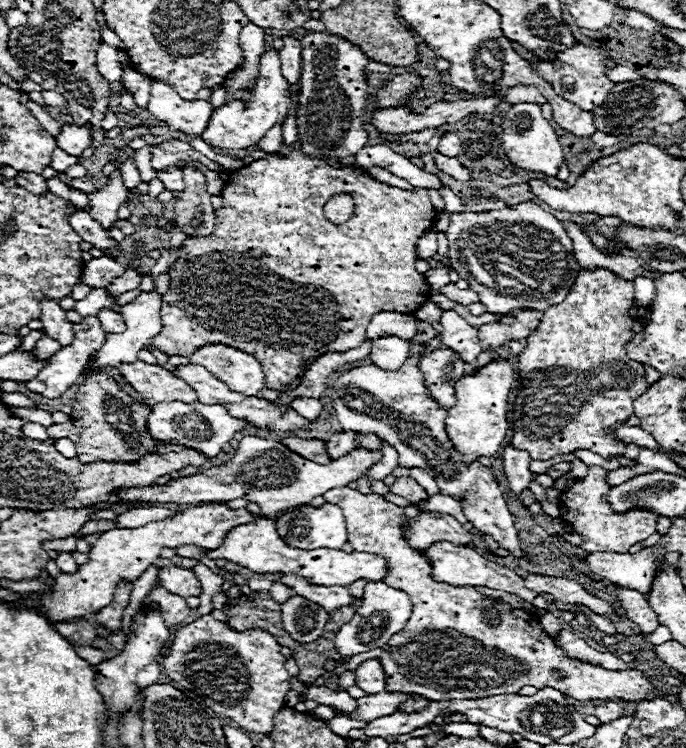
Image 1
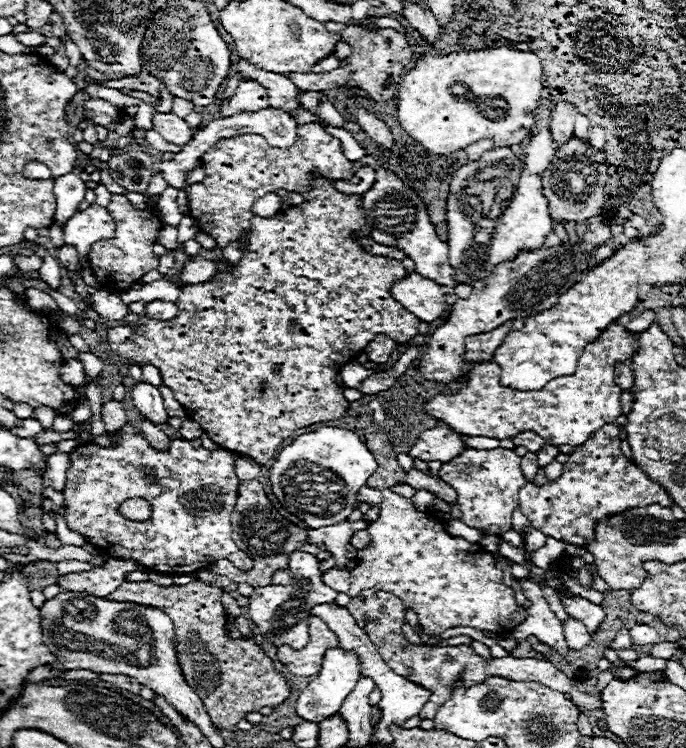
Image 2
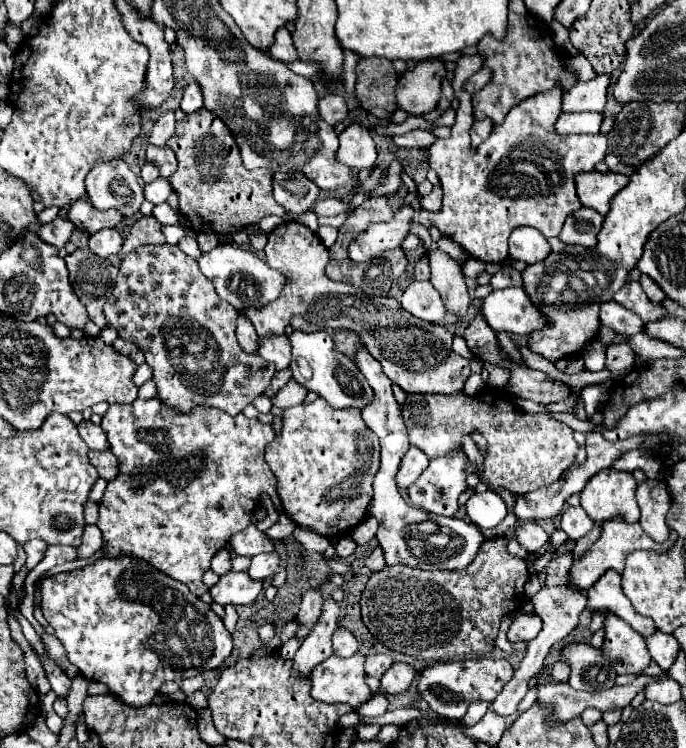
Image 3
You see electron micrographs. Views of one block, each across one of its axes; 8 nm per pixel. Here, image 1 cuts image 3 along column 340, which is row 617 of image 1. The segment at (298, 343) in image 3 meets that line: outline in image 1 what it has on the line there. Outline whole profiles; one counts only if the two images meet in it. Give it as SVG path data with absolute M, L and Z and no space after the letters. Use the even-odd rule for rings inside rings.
M368 580L366 588L364 588L364 596L362 596L360 604L356 606L354 618L346 626L342 626L340 632L334 638L334 644L336 644L338 652L342 656L350 658L350 656L360 654L360 652L368 652L368 650L374 650L374 648L384 648L388 644L390 636L400 632L404 628L404 624L408 622L410 608L412 608L410 596L404 594L404 590L390 588L382 580L378 580L378 582Z

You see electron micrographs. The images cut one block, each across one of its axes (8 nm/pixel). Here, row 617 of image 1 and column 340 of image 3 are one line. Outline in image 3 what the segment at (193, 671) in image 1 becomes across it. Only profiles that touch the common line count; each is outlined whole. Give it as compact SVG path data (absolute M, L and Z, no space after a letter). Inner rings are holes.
M322 200L322 202L318 202L316 204L316 208L314 208L314 212L318 214L318 216L336 216L336 214L340 214L340 212L350 212L350 206L348 204L344 204L344 202L340 202L340 200Z

